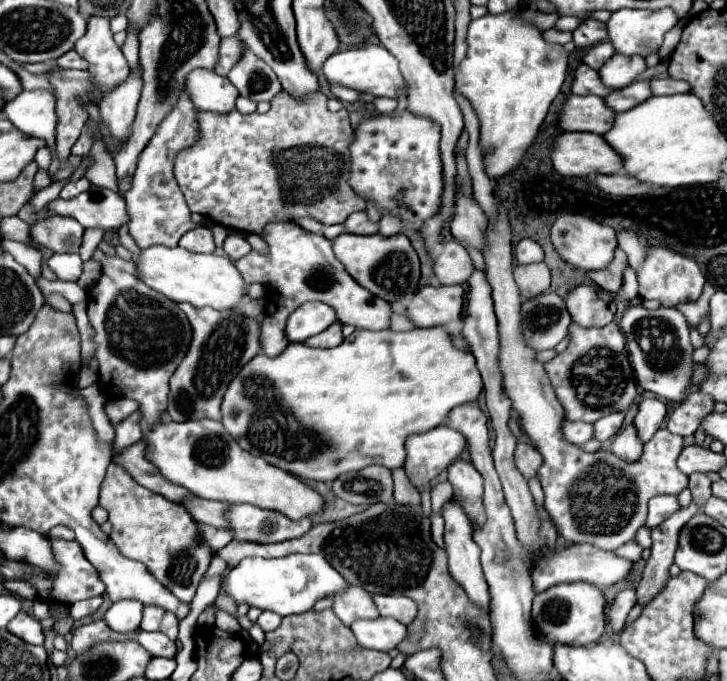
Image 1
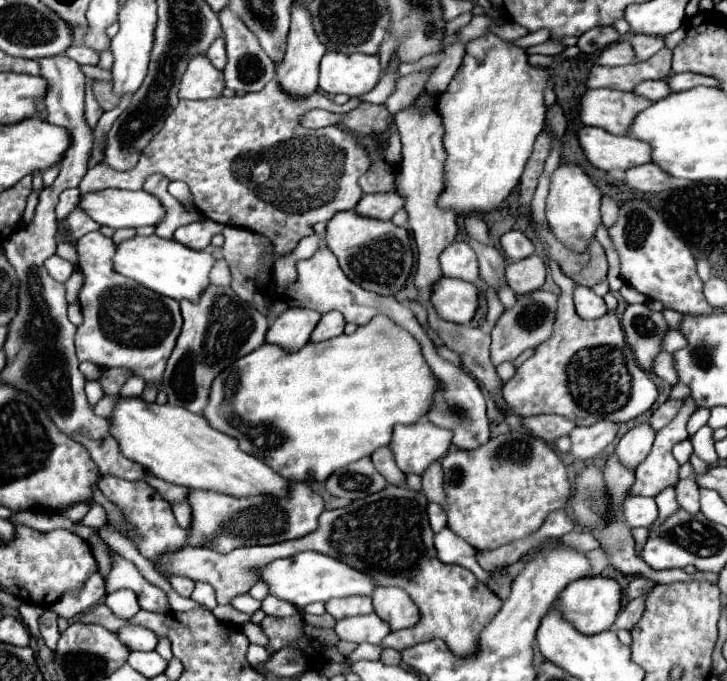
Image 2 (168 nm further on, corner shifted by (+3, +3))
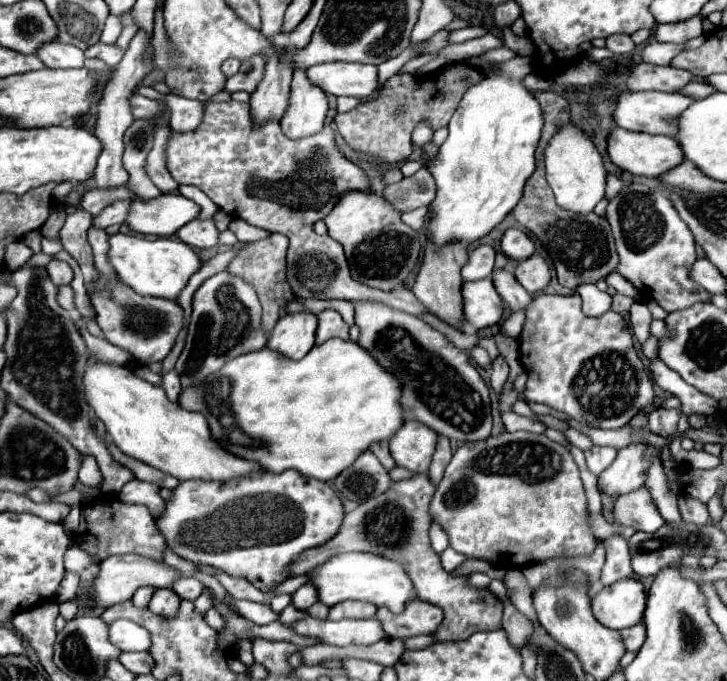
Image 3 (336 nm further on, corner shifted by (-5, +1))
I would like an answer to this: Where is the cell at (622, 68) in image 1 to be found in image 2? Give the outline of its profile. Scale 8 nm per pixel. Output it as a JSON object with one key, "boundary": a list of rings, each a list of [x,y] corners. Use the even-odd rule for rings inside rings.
{"boundary":[[[631,35],[631,47],[635,51],[637,61],[647,61],[651,55],[655,55],[663,47],[663,37]]]}

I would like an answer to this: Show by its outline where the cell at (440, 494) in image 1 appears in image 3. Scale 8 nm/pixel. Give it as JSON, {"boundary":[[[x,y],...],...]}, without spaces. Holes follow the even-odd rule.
{"boundary":[[[437,523],[431,525],[431,529],[429,529],[429,537],[431,537],[431,547],[433,547],[435,553],[441,553],[445,547],[449,547],[449,539],[447,539],[445,531],[441,531],[441,529],[437,527]]]}

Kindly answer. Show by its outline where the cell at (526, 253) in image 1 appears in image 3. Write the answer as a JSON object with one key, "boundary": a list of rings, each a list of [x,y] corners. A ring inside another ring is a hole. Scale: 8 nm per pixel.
{"boundary":[[[507,229],[501,239],[501,251],[509,259],[523,261],[535,253],[535,245],[521,229]]]}

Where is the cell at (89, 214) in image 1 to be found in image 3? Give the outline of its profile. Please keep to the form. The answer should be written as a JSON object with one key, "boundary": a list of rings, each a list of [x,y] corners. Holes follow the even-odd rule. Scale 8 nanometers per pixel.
{"boundary":[[[159,195],[155,199],[133,199],[127,223],[133,231],[171,237],[179,227],[199,217],[199,205],[183,195]]]}

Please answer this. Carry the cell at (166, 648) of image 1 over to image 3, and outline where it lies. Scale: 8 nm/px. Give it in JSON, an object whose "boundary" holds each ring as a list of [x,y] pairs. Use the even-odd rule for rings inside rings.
{"boundary":[[[117,619],[111,623],[109,639],[115,647],[119,647],[119,651],[147,651],[151,647],[149,633],[129,619]]]}

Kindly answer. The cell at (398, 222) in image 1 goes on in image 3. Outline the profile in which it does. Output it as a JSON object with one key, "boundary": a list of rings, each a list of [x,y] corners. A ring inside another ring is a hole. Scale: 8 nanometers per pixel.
{"boundary":[[[421,207],[421,209],[415,209],[415,211],[403,213],[403,221],[405,221],[409,227],[415,227],[417,231],[421,231],[423,225],[425,225],[425,215],[427,215],[427,207]]]}

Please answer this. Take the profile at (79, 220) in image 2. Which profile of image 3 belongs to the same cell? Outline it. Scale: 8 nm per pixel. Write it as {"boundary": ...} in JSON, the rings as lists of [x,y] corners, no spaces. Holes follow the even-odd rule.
{"boundary":[[[121,199],[121,201],[111,203],[109,207],[105,207],[105,209],[101,211],[101,215],[97,215],[97,217],[93,219],[93,225],[103,227],[103,229],[109,227],[109,225],[113,225],[113,223],[121,225],[121,223],[127,219],[129,205],[131,205],[131,199]]]}

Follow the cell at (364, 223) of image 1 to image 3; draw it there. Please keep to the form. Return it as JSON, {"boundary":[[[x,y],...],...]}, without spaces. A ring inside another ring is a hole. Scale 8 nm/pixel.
{"boundary":[[[421,167],[415,175],[403,177],[399,183],[387,185],[383,197],[387,201],[391,201],[395,209],[405,213],[405,211],[429,205],[433,201],[435,181],[433,181],[431,173],[425,167]]]}

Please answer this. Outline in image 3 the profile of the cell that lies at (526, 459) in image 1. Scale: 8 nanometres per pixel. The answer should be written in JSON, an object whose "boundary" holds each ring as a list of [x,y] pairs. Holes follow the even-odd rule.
{"boundary":[[[517,431],[517,433],[501,433],[497,437],[487,437],[483,441],[471,441],[471,443],[463,443],[455,453],[451,463],[445,469],[445,475],[433,495],[431,507],[429,507],[429,515],[435,523],[439,523],[443,527],[443,531],[449,537],[449,547],[453,547],[455,551],[459,551],[461,555],[469,557],[469,559],[483,559],[489,563],[501,563],[503,567],[525,567],[525,563],[535,563],[535,561],[545,561],[545,559],[553,559],[553,557],[579,557],[579,555],[591,555],[599,543],[599,539],[595,539],[591,527],[589,527],[589,511],[587,511],[587,497],[585,497],[585,489],[583,489],[583,481],[579,477],[579,469],[577,465],[573,465],[573,457],[569,453],[569,449],[557,441],[551,441],[545,435],[535,435],[535,433],[527,433],[527,431]]]}

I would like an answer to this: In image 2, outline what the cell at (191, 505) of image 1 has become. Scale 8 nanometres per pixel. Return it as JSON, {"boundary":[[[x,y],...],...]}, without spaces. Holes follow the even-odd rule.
{"boundary":[[[153,475],[145,477],[145,481],[147,481],[151,487],[155,487],[157,493],[159,493],[165,501],[169,501],[169,503],[185,503],[185,501],[187,501],[187,493],[189,493],[189,491],[187,491],[185,487],[171,485],[171,483],[167,483],[167,481],[163,481],[163,479],[157,479],[157,477],[153,477]]]}

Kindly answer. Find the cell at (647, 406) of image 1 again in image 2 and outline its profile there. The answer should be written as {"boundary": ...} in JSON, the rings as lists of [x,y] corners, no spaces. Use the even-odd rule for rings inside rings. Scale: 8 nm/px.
{"boundary":[[[649,423],[635,425],[621,437],[621,441],[615,447],[615,453],[625,467],[635,469],[639,461],[643,461],[651,451],[653,439],[655,439],[655,431],[651,429]]]}

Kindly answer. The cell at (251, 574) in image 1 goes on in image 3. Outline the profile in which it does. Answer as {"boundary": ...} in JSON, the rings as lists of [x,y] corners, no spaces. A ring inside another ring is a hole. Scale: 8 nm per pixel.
{"boundary":[[[343,553],[331,557],[327,563],[309,571],[309,577],[319,591],[321,603],[329,607],[347,599],[359,599],[375,603],[377,607],[389,607],[389,611],[393,613],[401,613],[405,609],[405,603],[415,597],[415,587],[411,579],[405,575],[401,563],[395,563],[383,555]]]}

